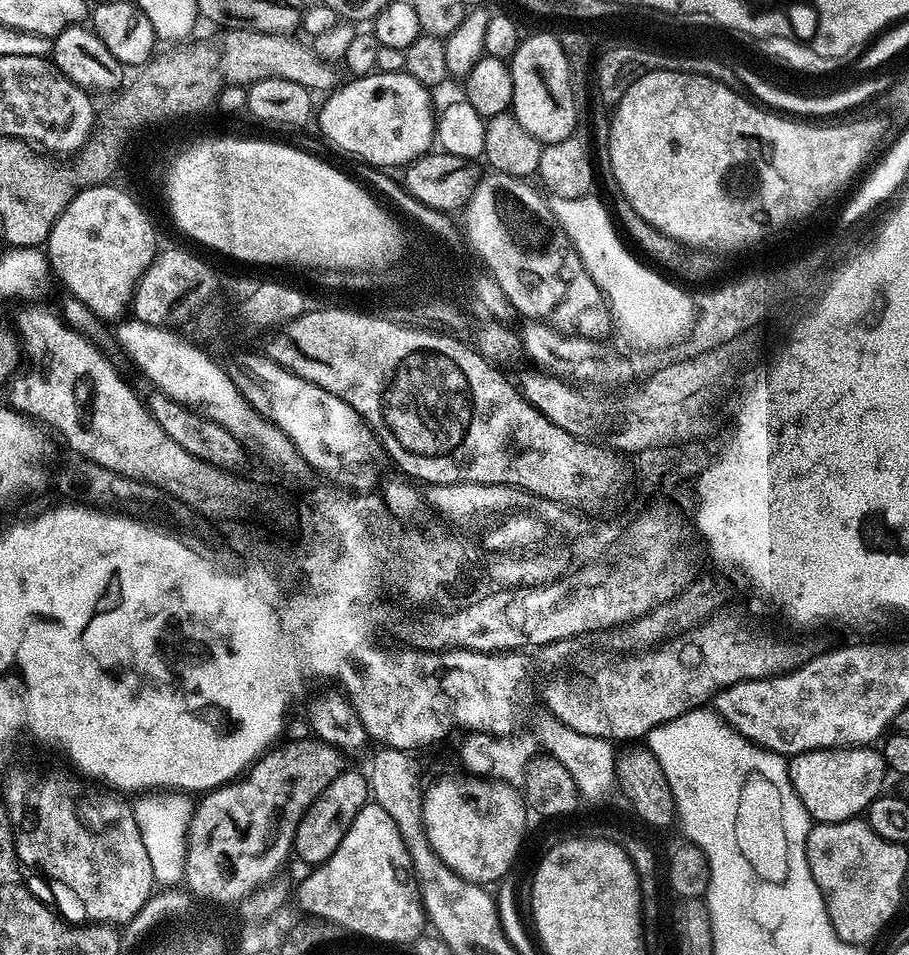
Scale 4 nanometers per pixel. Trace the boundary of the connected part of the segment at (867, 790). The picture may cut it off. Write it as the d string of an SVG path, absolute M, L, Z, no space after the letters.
M872 746L811 749L788 760L792 788L813 821L833 824L867 813L868 805L885 791L884 753L874 749Z

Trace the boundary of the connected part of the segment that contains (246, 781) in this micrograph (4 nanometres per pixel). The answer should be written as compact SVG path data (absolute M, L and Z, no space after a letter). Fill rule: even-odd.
M288 738L277 743L235 782L199 797L200 804L198 800L188 827L184 863L184 880L193 897L238 903L244 892L259 888L277 875L276 870L293 851L304 811L346 768L341 749L319 738L308 739Z

